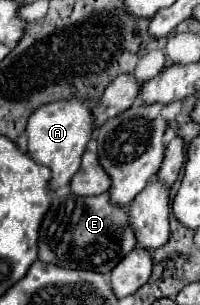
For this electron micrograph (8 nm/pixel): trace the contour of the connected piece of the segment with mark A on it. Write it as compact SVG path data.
M56 101L36 109L26 123L28 135L28 155L38 163L52 171L48 187L58 191L66 187L72 175L80 167L80 157L86 149L86 143L92 139L92 115L88 101Z

